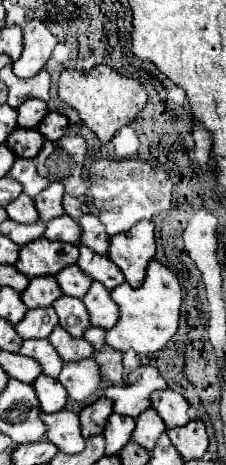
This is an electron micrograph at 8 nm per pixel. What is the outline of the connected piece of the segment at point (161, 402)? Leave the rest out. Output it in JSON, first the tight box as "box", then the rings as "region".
{"box":[150,390,190,430],"region":[[[164,390],[164,392],[152,392],[150,396],[152,408],[158,412],[162,422],[166,424],[166,430],[176,428],[176,426],[186,426],[190,422],[188,416],[188,402],[182,394],[174,390]]]}

